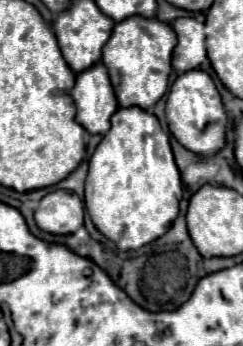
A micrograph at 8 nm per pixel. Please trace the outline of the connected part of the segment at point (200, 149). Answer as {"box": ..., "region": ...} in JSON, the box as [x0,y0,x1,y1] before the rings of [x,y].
{"box":[167,69,227,155],"region":[[[191,69],[181,73],[167,95],[167,125],[171,135],[189,151],[195,151],[197,155],[207,155],[211,151],[219,151],[225,145],[225,125],[227,125],[227,113],[223,109],[221,95],[203,69]]]}

